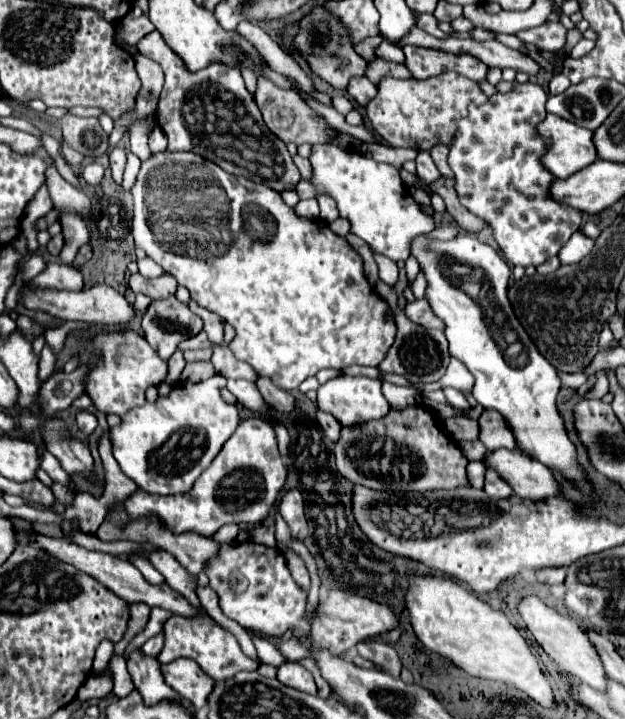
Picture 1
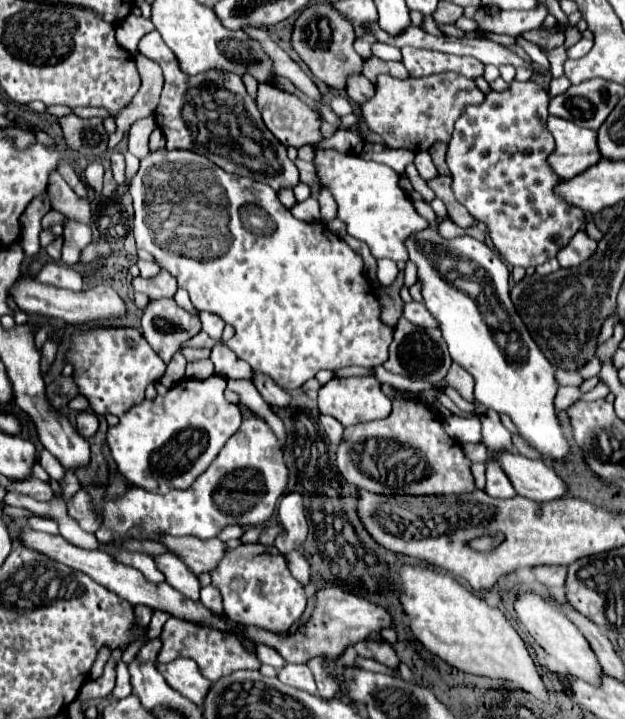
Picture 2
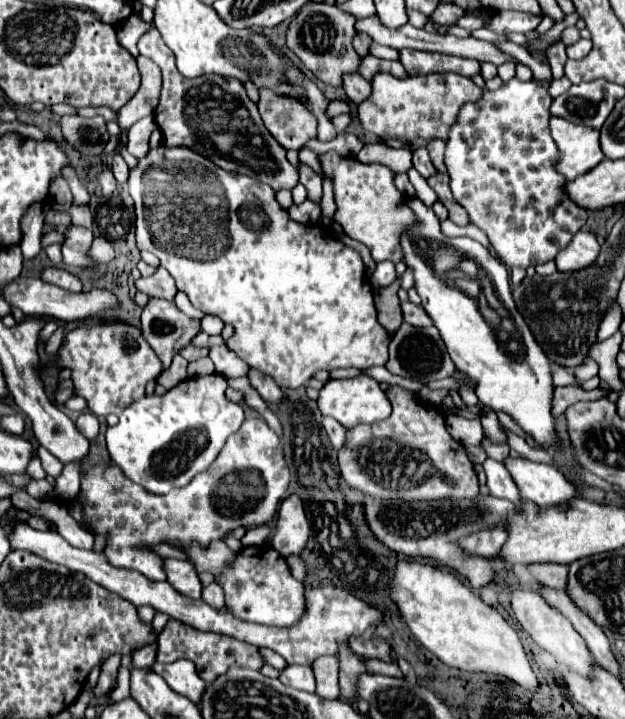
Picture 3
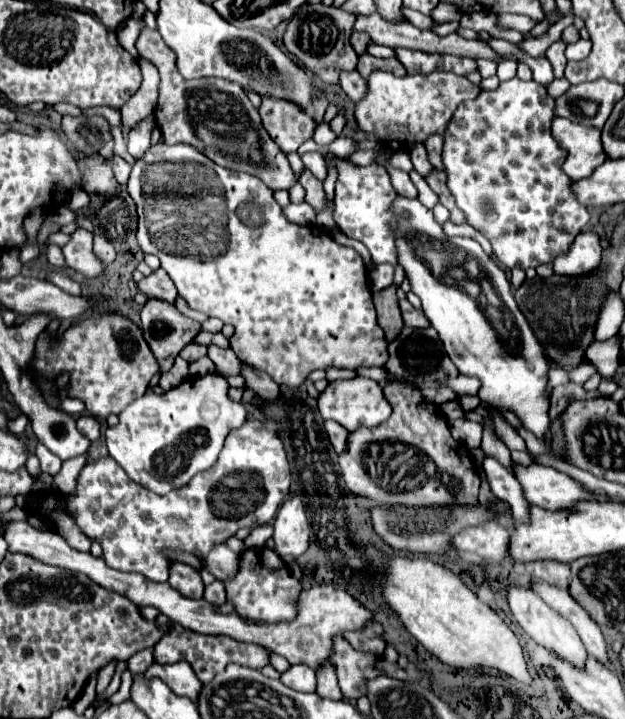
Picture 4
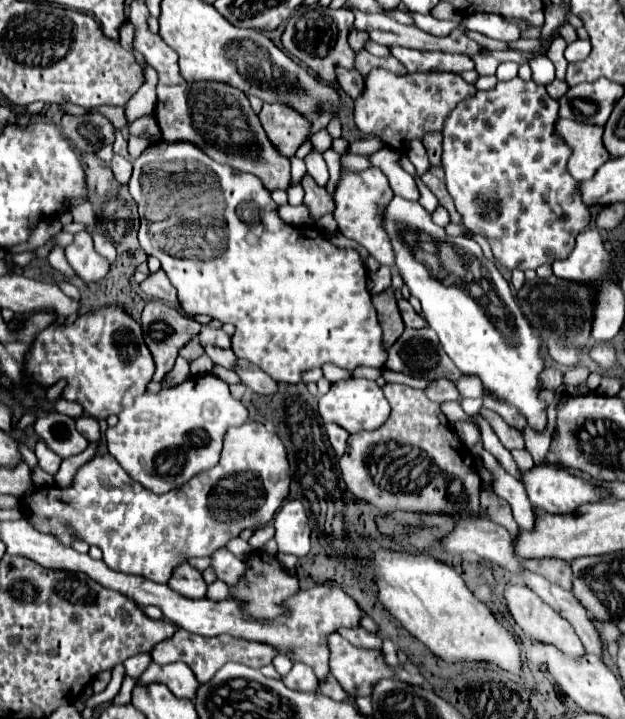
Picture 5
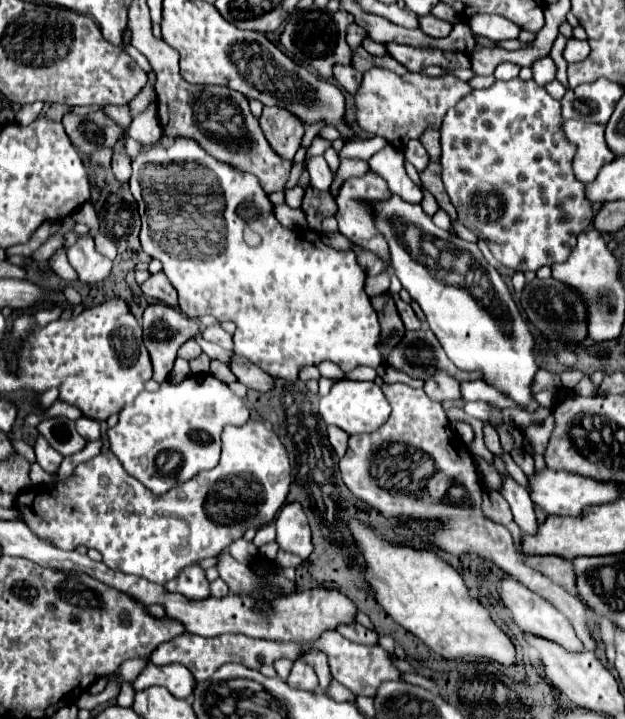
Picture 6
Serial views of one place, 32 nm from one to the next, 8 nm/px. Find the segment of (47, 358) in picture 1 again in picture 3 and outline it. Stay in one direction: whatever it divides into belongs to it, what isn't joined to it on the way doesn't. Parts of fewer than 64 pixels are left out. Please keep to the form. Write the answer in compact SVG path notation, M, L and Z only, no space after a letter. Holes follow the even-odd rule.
M66 323L58 327L52 336L46 340L46 344L44 344L44 352L46 352L48 356L54 356L54 354L60 350L60 346L64 338L65 325Z

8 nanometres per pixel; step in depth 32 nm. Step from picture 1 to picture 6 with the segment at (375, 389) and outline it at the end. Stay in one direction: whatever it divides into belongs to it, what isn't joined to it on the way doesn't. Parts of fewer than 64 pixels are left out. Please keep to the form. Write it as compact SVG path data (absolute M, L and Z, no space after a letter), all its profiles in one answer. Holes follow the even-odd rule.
M338 380L326 396L320 398L320 416L326 424L338 426L348 434L374 432L378 430L390 416L390 404L386 402L380 386L376 382L360 382L360 380Z

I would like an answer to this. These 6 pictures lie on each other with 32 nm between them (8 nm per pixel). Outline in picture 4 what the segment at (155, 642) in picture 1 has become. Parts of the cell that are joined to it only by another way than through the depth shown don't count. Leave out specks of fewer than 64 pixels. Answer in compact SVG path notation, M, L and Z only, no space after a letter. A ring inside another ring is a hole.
M150 648L150 650L140 650L138 654L134 654L134 656L128 658L128 670L130 670L132 674L144 672L152 662L154 662L154 648Z

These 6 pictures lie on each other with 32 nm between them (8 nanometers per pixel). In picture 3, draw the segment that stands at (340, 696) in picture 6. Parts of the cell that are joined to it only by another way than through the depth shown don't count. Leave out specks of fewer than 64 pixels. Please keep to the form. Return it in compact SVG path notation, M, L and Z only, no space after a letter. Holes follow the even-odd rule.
M322 656L318 660L314 660L314 676L316 676L316 684L318 690L316 694L328 700L334 700L340 696L340 688L338 688L338 660L334 656Z

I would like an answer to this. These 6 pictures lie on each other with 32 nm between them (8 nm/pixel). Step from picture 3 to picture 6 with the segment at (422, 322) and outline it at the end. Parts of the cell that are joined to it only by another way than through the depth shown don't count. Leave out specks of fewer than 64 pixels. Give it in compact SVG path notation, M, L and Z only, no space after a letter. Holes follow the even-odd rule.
M396 298L396 306L398 306L398 314L400 314L400 318L402 318L402 322L404 322L404 326L408 330L418 330L422 326L420 318L414 314L414 310L412 310L410 304L406 304L404 300Z

